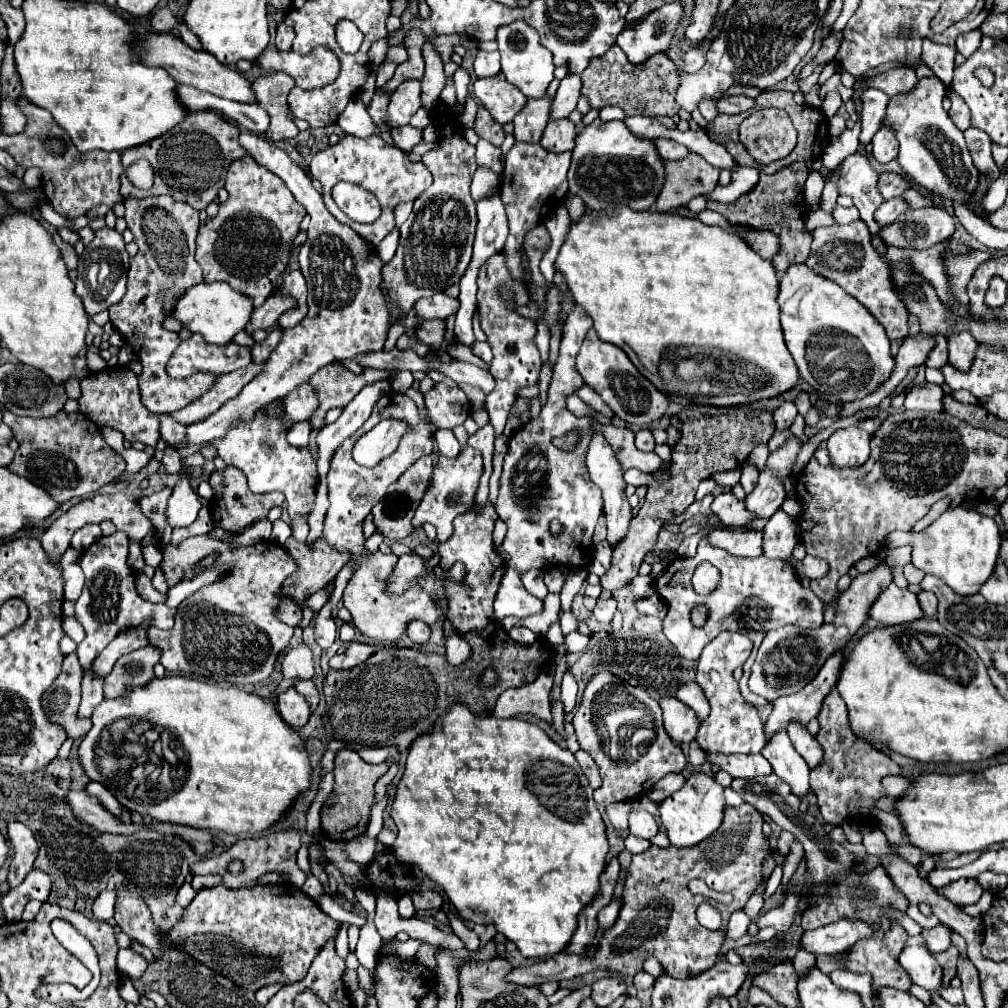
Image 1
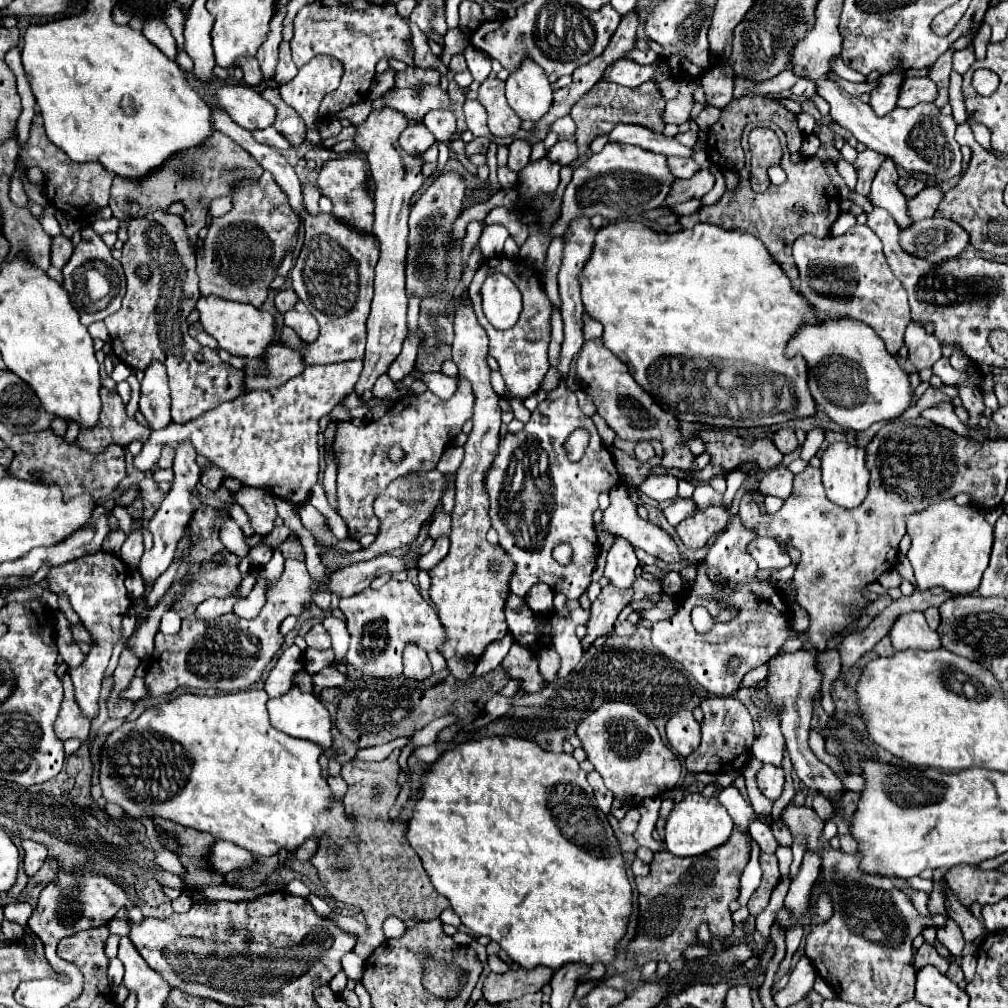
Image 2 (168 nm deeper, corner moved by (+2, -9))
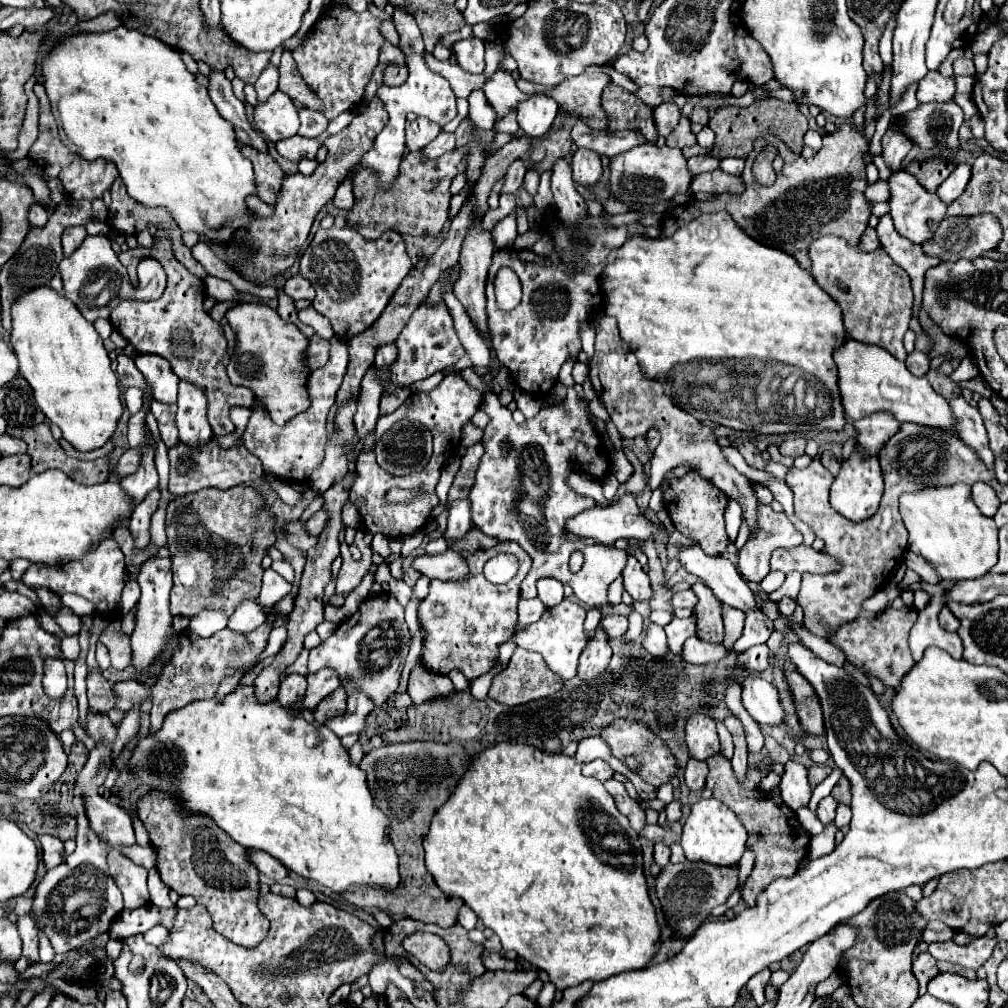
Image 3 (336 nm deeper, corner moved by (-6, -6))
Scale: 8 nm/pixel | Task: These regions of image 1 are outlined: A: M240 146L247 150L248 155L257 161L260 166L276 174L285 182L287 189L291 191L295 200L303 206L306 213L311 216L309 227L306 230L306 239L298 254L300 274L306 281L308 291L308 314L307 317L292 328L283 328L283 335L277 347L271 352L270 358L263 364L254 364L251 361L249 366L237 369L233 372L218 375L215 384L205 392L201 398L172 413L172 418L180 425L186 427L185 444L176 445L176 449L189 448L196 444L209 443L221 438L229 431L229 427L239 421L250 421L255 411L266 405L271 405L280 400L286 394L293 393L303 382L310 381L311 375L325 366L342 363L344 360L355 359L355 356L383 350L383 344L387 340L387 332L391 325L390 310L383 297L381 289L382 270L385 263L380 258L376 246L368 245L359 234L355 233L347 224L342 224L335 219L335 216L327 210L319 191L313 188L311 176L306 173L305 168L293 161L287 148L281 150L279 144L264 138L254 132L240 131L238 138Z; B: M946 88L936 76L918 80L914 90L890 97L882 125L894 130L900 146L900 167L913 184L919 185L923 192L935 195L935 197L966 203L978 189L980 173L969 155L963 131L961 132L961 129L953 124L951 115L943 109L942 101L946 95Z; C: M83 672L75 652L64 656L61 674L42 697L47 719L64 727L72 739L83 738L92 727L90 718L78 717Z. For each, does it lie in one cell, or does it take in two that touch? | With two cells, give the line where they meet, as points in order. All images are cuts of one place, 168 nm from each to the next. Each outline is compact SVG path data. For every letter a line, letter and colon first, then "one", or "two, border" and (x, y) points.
A: two, border (263, 365), (262, 369), (235, 397), (223, 403), (206, 417), (185, 426)
B: one
C: one

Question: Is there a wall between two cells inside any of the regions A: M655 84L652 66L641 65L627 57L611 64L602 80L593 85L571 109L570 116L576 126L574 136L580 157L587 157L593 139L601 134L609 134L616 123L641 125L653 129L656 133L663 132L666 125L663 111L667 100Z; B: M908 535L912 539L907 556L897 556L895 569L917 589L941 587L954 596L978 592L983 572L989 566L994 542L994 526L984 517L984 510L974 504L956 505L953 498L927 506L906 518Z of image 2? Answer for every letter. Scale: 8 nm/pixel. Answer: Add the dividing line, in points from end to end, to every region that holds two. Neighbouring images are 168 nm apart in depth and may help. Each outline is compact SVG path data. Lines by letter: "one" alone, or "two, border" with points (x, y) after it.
A: two, border (602, 80), (610, 80), (632, 87), (641, 84), (645, 80), (653, 80)
B: two, border (907, 556), (914, 572), (918, 587)

